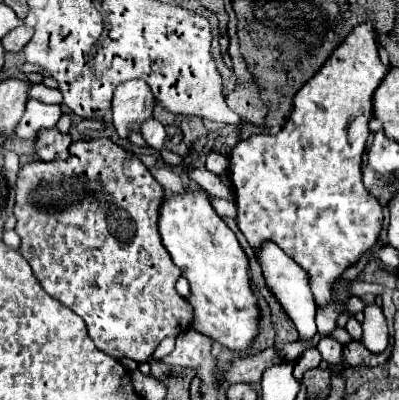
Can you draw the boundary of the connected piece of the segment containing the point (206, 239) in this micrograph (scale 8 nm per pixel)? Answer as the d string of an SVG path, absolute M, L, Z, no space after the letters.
M198 187L198 189L186 189L178 195L166 197L160 207L158 231L160 231L162 243L168 249L172 261L182 269L182 275L190 283L192 295L188 301L194 307L192 327L196 331L208 335L210 339L222 343L228 349L236 349L236 351L246 349L252 343L252 339L258 335L258 305L256 305L256 297L252 295L252 289L250 289L248 257L246 257L244 249L240 247L234 231L214 211L214 207L210 203L210 195L202 187Z

